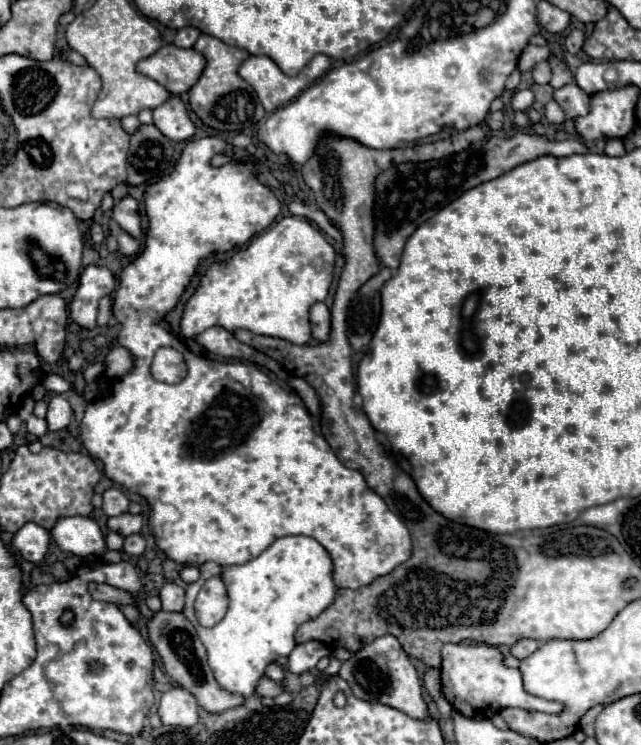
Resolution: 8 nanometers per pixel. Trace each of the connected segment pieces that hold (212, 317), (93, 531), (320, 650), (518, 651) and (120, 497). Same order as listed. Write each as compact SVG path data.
M280 218L266 228L264 234L254 236L228 260L214 262L200 276L198 288L184 306L180 332L186 338L194 338L212 326L222 326L228 332L244 328L292 344L306 344L312 336L310 306L326 300L332 284L334 260L334 248L306 218Z
M62 516L56 520L54 528L50 530L52 540L62 552L70 552L74 556L88 556L106 552L106 542L100 532L96 520L86 516Z
M306 642L306 644L298 644L292 654L288 656L288 668L294 674L302 674L308 672L312 668L316 668L318 660L330 656L330 650L322 644L322 642Z
M518 640L514 646L510 646L510 654L516 656L518 660L522 660L522 658L530 656L536 648L538 648L536 640Z
M108 488L104 492L104 504L102 504L102 510L106 516L118 516L122 512L128 510L128 504L130 500L124 496L122 490L118 488Z

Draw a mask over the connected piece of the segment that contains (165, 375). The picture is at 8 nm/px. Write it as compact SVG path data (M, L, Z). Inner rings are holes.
M160 348L152 362L152 376L166 384L176 384L186 376L186 360L174 348Z

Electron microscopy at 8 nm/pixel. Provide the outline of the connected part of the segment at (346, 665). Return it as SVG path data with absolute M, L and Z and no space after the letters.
M380 636L366 648L356 652L352 658L344 660L338 676L344 678L350 684L352 692L362 700L388 704L406 712L412 718L428 718L428 708L422 698L422 682L418 678L418 672L394 636Z

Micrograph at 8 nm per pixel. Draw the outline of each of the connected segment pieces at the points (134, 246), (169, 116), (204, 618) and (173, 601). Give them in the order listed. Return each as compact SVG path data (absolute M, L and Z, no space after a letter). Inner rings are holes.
M120 232L118 234L118 252L122 256L134 258L140 252L140 242L136 238L132 238L130 234L126 234L126 232Z
M170 98L152 110L154 126L172 142L188 142L194 136L194 124L188 118L186 106L180 98Z
M210 578L204 586L206 590L202 590L196 596L196 618L200 622L200 626L214 626L218 624L228 608L228 594L226 594L226 586L222 582L222 578Z
M166 582L160 590L160 600L162 600L162 610L180 612L184 608L184 588L174 582Z

